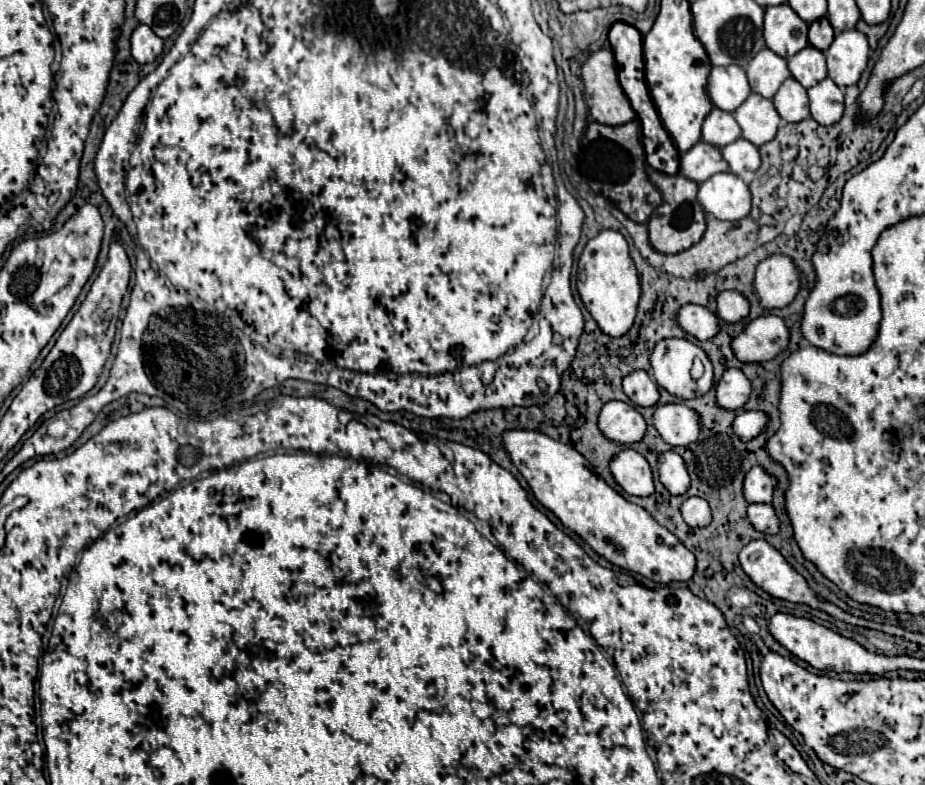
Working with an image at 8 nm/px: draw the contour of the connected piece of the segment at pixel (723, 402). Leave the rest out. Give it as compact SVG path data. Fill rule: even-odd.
M736 368L726 370L716 386L716 406L724 410L740 410L746 404L748 396L750 396L748 378Z

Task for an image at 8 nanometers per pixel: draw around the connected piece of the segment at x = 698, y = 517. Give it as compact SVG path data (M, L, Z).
M686 498L680 506L680 512L682 512L682 518L684 522L690 526L690 528L702 528L702 526L708 526L710 520L712 520L712 514L710 514L710 506L706 504L706 500L702 498Z

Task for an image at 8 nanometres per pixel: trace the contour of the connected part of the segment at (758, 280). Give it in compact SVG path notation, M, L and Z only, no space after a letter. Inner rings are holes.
M782 254L762 260L754 274L754 292L764 310L788 306L798 292L798 272L792 260Z

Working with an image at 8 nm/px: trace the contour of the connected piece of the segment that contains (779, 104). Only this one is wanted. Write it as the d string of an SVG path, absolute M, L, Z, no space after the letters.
M788 78L782 82L772 102L784 122L800 122L810 118L806 90L794 78Z

